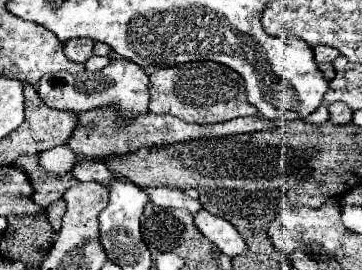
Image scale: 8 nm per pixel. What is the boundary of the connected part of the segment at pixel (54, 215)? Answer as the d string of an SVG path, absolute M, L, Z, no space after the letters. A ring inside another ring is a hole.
M56 200L56 202L52 202L52 204L46 208L46 218L48 218L48 222L52 224L54 232L58 232L61 228L62 214L64 214L64 210L66 210L64 200Z

